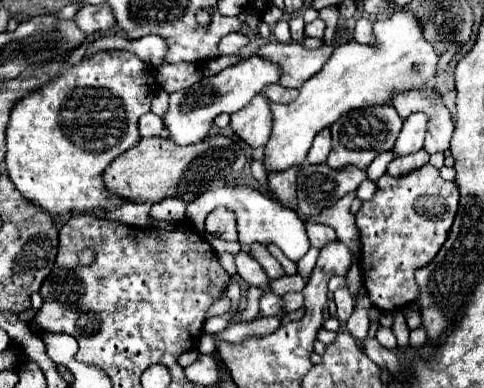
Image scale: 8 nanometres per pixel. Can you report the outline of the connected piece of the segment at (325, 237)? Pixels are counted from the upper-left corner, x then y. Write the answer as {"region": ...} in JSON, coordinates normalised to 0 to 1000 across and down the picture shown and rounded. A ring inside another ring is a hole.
{"region":[[[634,575],[634,606],[638,606],[643,631],[655,637],[655,642],[671,637],[676,626],[696,621],[692,595],[684,585],[676,585],[676,580],[663,580],[663,575]]]}

